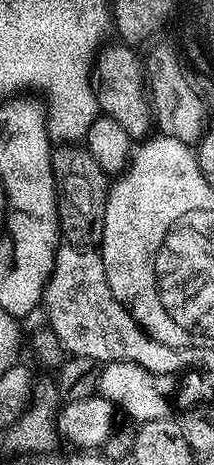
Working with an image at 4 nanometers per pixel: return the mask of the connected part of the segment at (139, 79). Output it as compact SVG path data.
M105 43L92 61L92 88L96 91L96 107L101 113L121 123L122 130L126 130L128 136L144 138L149 135L148 127L151 129L154 124L146 95L144 65L141 57L136 57L137 49L133 45L115 43Z

